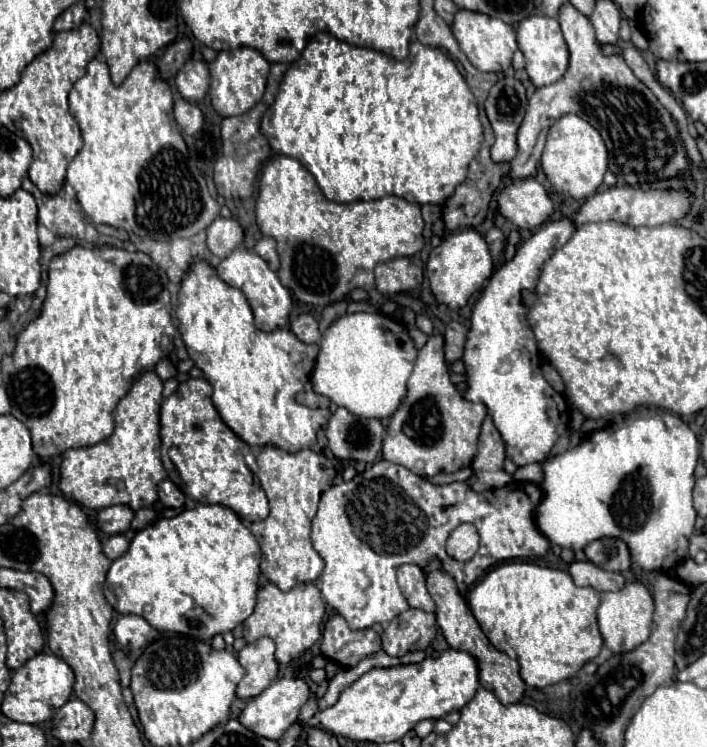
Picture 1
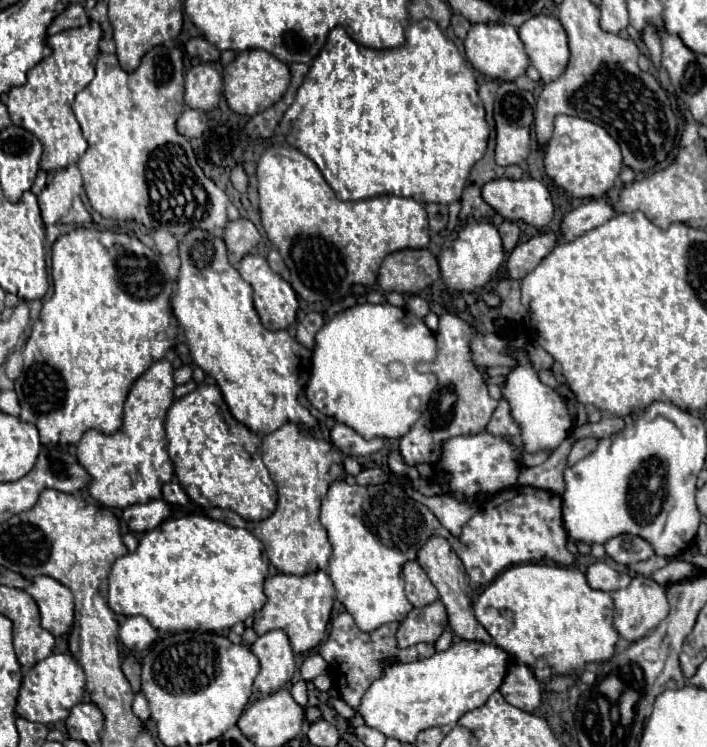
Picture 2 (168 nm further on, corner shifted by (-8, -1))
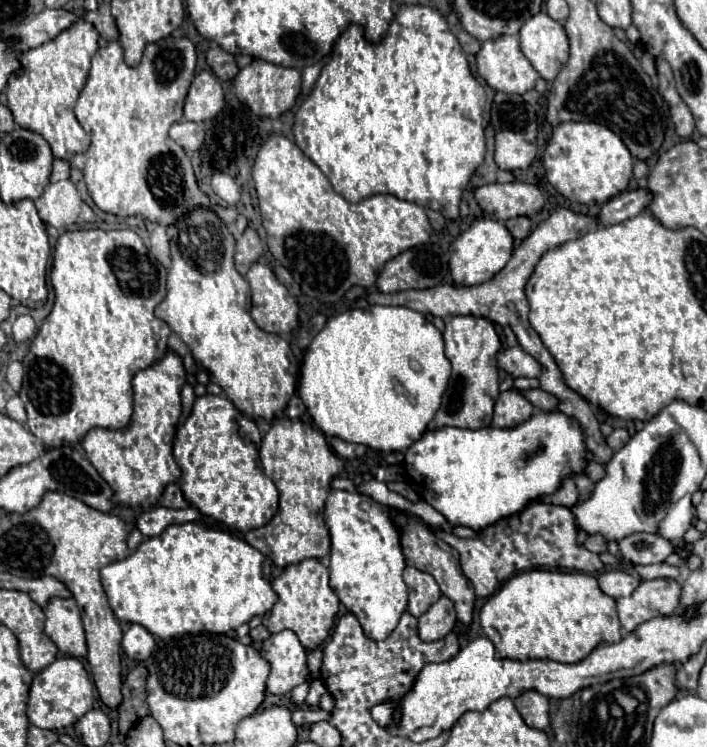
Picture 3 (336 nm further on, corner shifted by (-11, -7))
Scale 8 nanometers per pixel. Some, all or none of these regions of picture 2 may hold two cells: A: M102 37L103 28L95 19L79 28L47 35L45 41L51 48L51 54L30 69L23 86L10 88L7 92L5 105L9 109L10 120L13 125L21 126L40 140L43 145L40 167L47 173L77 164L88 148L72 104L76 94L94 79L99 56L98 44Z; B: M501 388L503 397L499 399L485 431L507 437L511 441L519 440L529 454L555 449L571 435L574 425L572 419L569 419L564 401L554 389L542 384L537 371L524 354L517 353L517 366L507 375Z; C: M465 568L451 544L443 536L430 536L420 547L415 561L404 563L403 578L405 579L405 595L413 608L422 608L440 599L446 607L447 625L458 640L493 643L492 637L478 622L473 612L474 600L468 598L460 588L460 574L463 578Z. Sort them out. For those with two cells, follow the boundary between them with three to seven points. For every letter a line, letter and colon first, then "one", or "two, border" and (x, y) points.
A: one
B: two, border (503, 396), (510, 404), (511, 416), (519, 426), (519, 440)
C: two, border (415, 561), (429, 577), (439, 598)

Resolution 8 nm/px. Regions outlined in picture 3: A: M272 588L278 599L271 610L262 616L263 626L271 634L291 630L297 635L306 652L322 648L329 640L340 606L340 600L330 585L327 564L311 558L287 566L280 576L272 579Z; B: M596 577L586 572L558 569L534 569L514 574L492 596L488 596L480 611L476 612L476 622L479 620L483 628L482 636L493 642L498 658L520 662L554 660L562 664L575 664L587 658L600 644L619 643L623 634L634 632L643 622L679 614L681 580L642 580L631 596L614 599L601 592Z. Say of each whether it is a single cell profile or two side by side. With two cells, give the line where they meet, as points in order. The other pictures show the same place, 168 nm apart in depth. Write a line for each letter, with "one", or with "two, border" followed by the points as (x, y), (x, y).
A: one
B: two, border (616, 599), (615, 609), (623, 633)

